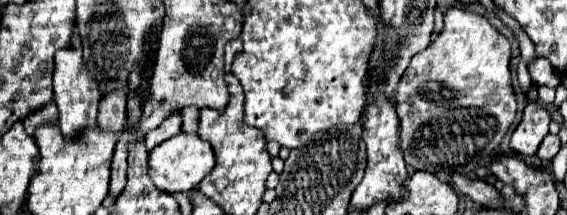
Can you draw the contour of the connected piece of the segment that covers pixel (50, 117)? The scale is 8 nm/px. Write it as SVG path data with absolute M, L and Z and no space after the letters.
M49 102L49 106L45 104L45 108L35 110L33 114L29 114L29 116L23 120L25 130L27 130L31 136L35 134L37 126L41 126L41 124L55 124L55 122L57 122L57 104L55 104L55 102Z

